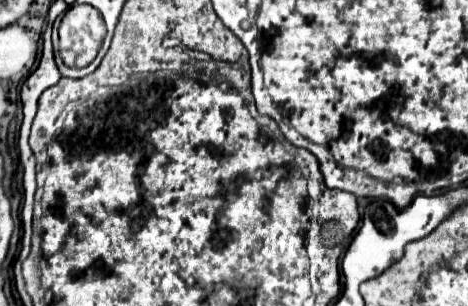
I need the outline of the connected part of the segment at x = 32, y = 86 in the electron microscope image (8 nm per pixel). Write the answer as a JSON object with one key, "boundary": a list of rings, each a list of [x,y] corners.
{"boundary":[[[47,44],[43,48],[43,56],[41,56],[41,62],[37,66],[37,70],[33,72],[25,80],[25,84],[21,86],[21,102],[23,102],[23,118],[18,139],[19,152],[29,152],[31,150],[29,146],[29,136],[33,118],[37,114],[37,104],[39,104],[39,96],[51,88],[53,84],[57,84],[61,78],[59,70],[57,70],[57,64],[53,60],[53,52],[51,52],[51,46]]]}

